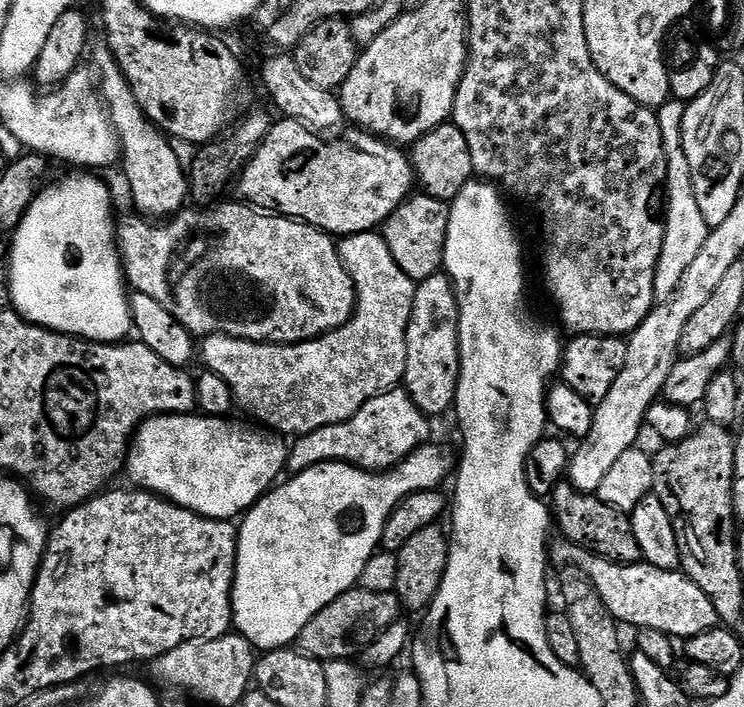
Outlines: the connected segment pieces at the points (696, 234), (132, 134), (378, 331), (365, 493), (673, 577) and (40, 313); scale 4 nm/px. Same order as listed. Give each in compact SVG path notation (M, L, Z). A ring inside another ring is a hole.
M670 98L658 109L668 163L664 241L660 261L656 267L656 295L660 298L668 297L682 282L682 274L686 274L686 269L690 266L690 262L694 262L698 250L702 250L702 242L706 242L710 231L706 218L702 218L702 210L698 210L698 198L694 198L690 162L686 162L686 150L682 142L685 107L685 101Z
M100 44L93 54L91 51L90 58L91 56L95 66L100 70L98 87L101 91L101 99L119 134L122 169L124 168L124 174L128 178L128 186L134 202L139 207L137 209L153 217L160 216L156 218L166 218L179 212L187 203L190 185L185 165L183 168L173 148L175 145L142 110L141 104L134 98L134 92L129 86L124 71L118 66L108 46Z
M379 231L359 232L343 237L338 244L340 257L356 287L356 311L342 328L335 328L314 340L296 344L255 344L236 336L206 336L202 340L202 356L207 371L218 374L228 383L235 403L261 420L265 429L288 438L299 438L319 428L346 422L371 396L393 391L403 381L406 370L406 330L416 297L417 281L411 280L394 262L390 246Z
M429 442L422 444L407 456L401 464L395 468L387 470L369 470L366 468L355 468L352 464L344 464L340 460L330 460L323 464L315 464L306 470L289 475L283 482L277 483L275 487L264 493L251 508L245 511L238 524L238 535L236 537L236 577L232 579L232 622L235 631L239 635L252 643L253 649L261 653L272 652L275 648L286 648L295 645L296 639L302 634L302 626L314 618L322 610L322 606L330 606L334 598L338 598L342 593L348 592L351 588L357 587L360 582L362 569L366 567L366 562L380 548L380 539L384 533L386 522L390 514L402 501L410 494L421 492L427 488L439 489L440 483L444 479L451 477L454 472L454 452L448 448L443 448L440 444Z
M560 542L550 552L551 559L560 566L575 566L587 576L598 590L606 610L621 625L650 628L670 636L687 640L719 625L714 604L697 584L681 571L660 570L646 563L615 564L604 556L597 556L579 544Z
M72 170L69 176L61 180L45 183L40 193L34 198L34 202L26 210L26 214L20 219L20 225L16 228L10 240L10 259L8 261L8 291L10 293L10 304L15 311L19 312L25 320L31 324L38 324L41 328L48 328L51 332L62 332L66 336L83 338L89 342L120 342L125 339L127 332L133 331L132 323L132 301L130 299L130 288L126 283L124 265L120 259L118 247L118 224L112 221L112 192L99 180L99 175L88 170Z

